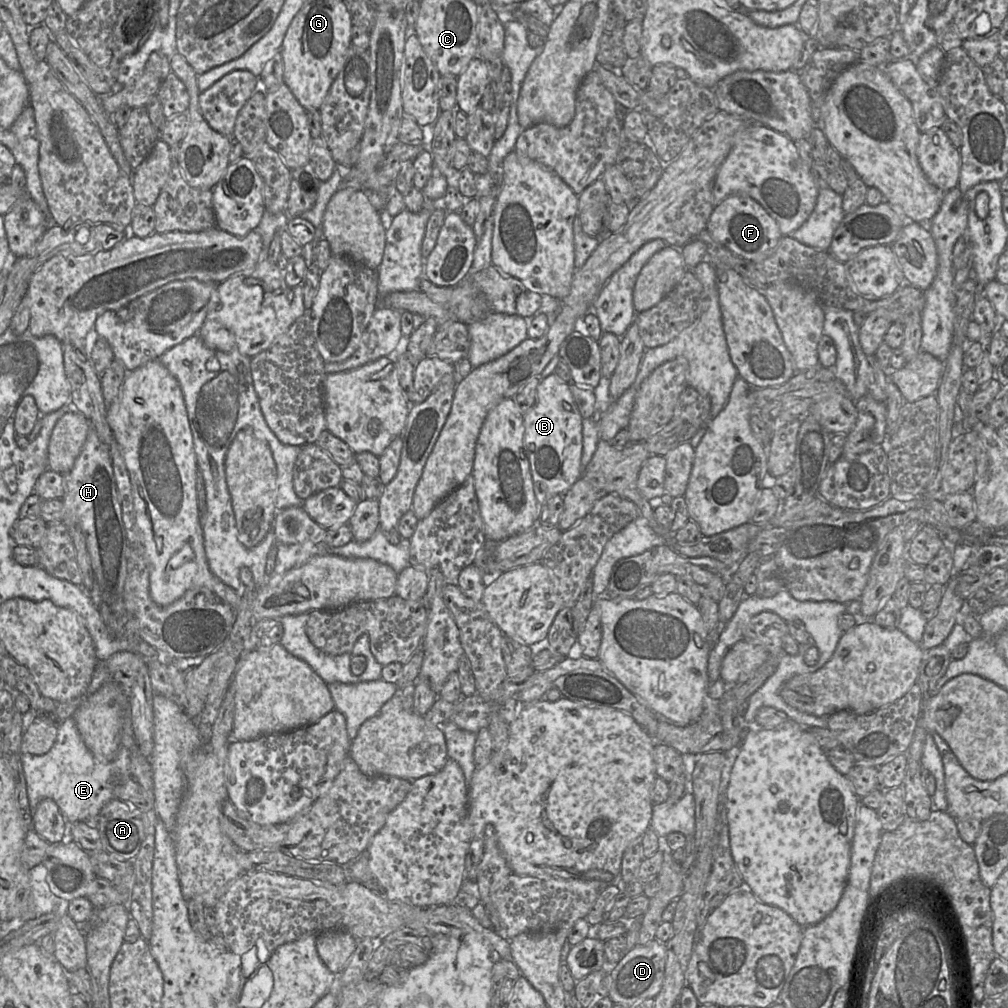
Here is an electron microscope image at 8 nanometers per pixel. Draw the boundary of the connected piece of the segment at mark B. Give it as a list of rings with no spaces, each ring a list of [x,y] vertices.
[[[555,373],[540,381],[536,401],[525,413],[524,444],[530,463],[536,499],[543,505],[554,495],[564,495],[582,476],[583,417],[568,382]]]

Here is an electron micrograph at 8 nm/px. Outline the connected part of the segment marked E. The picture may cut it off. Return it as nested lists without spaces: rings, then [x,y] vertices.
[[[129,712],[122,723],[118,753],[111,762],[100,762],[94,758],[82,740],[73,717],[60,722],[56,741],[49,752],[44,755],[26,753],[20,757],[32,818],[39,802],[50,798],[57,804],[67,823],[95,822],[102,807],[115,798],[113,790],[118,778],[131,777],[130,754],[134,745]]]

